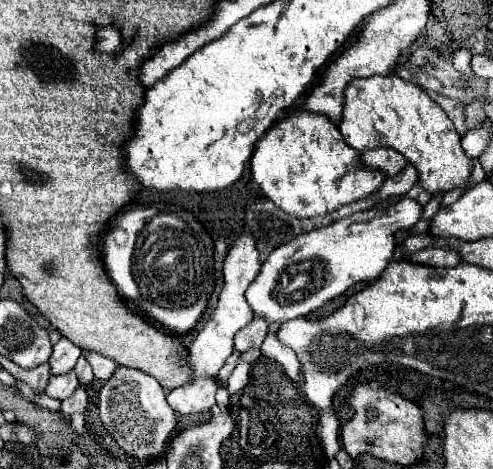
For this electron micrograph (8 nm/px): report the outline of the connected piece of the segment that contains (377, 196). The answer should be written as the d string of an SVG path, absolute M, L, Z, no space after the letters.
M408 163L402 173L398 173L396 177L384 179L382 187L380 187L376 193L372 193L370 197L360 199L360 201L356 201L356 203L348 203L346 207L340 207L338 211L334 211L334 213L330 213L328 217L324 217L324 225L336 221L336 217L340 219L340 217L348 217L348 215L352 215L352 213L356 213L356 211L366 211L366 209L374 207L376 203L386 201L386 199L390 199L390 197L402 197L402 195L406 195L406 191L410 191L410 187L412 187L416 181L418 181L416 169Z

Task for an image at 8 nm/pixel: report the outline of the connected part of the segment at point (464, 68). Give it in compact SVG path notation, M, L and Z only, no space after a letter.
M460 49L454 53L452 61L454 61L454 69L464 75L466 79L470 79L474 73L472 73L472 67L470 67L470 59L472 59L472 53L468 49Z

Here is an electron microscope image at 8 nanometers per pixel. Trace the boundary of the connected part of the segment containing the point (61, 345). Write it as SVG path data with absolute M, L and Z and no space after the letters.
M62 337L56 345L54 345L54 353L48 361L50 365L50 375L62 375L74 369L78 357L80 357L82 349L78 345L74 345L72 341L68 341L66 337Z

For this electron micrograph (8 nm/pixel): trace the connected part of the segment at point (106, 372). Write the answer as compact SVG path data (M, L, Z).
M88 353L88 361L94 369L94 377L100 381L108 381L108 377L112 377L112 373L118 369L118 363L100 355L100 353Z

